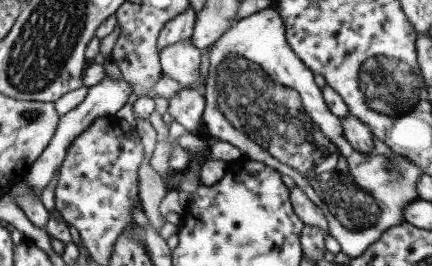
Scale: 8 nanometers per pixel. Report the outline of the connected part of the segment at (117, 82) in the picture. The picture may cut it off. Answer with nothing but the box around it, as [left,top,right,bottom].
[24,76,133,199]

